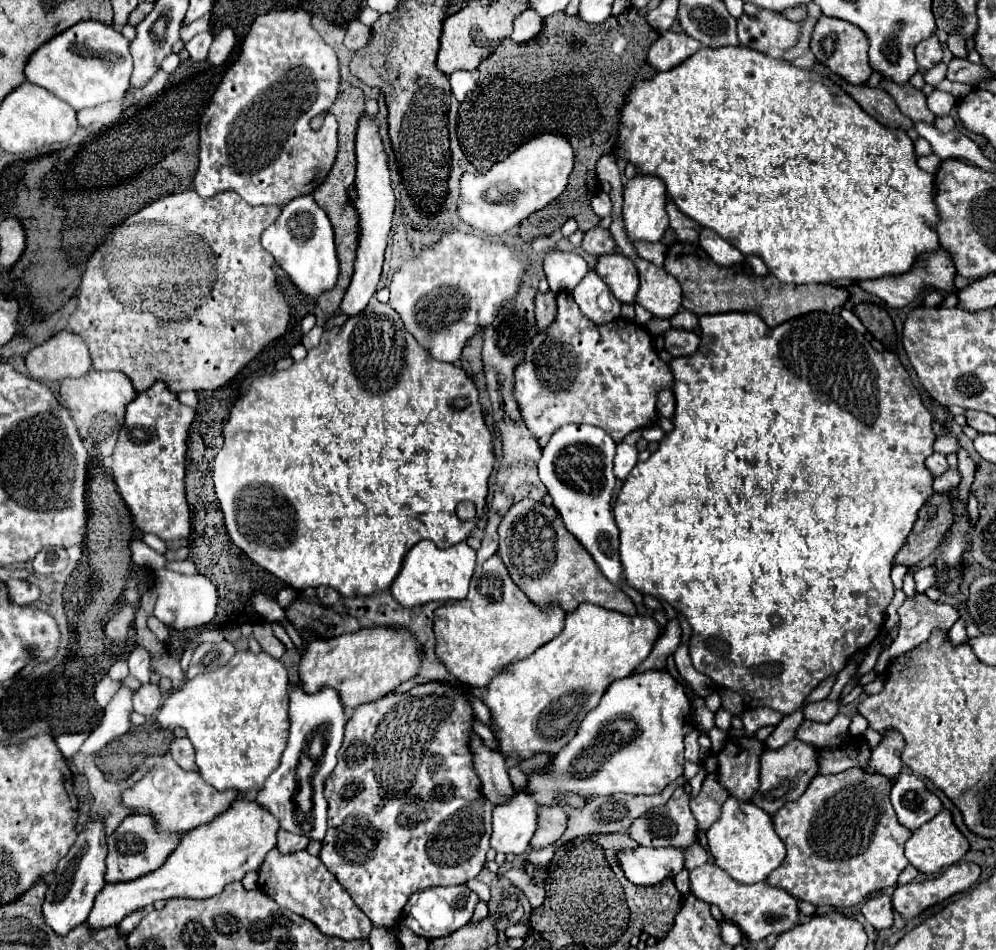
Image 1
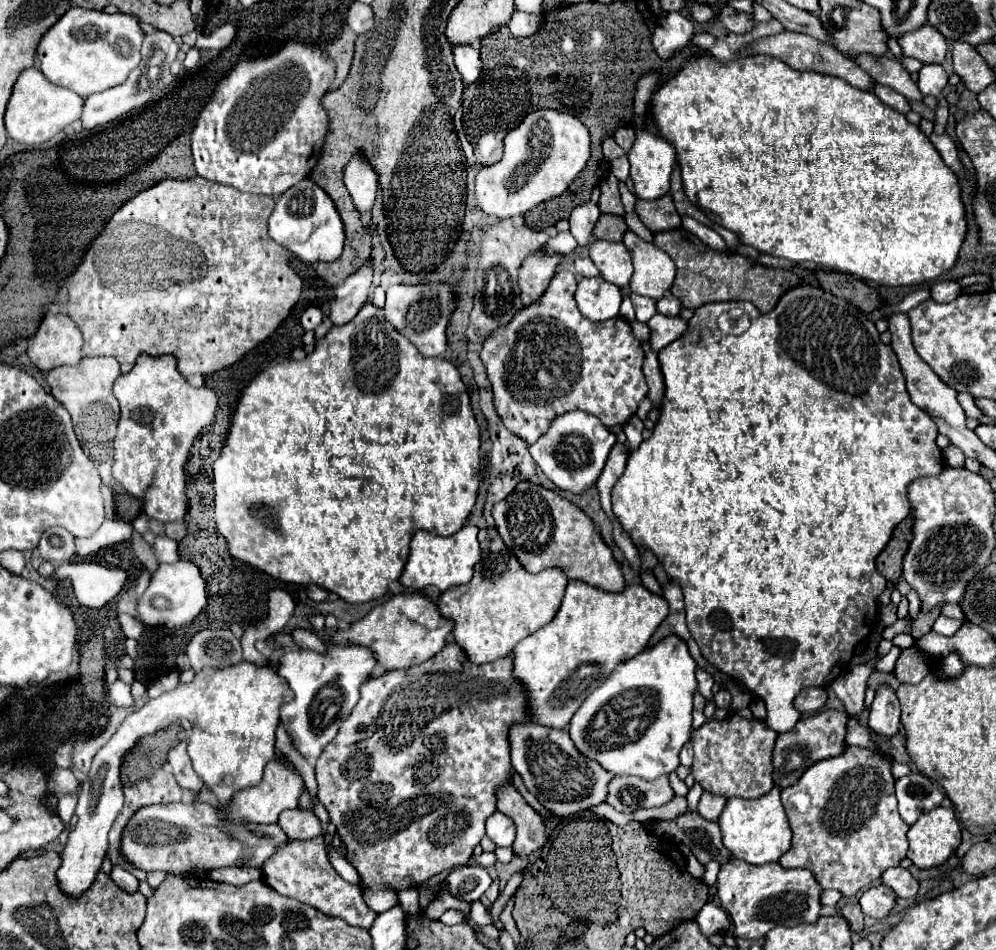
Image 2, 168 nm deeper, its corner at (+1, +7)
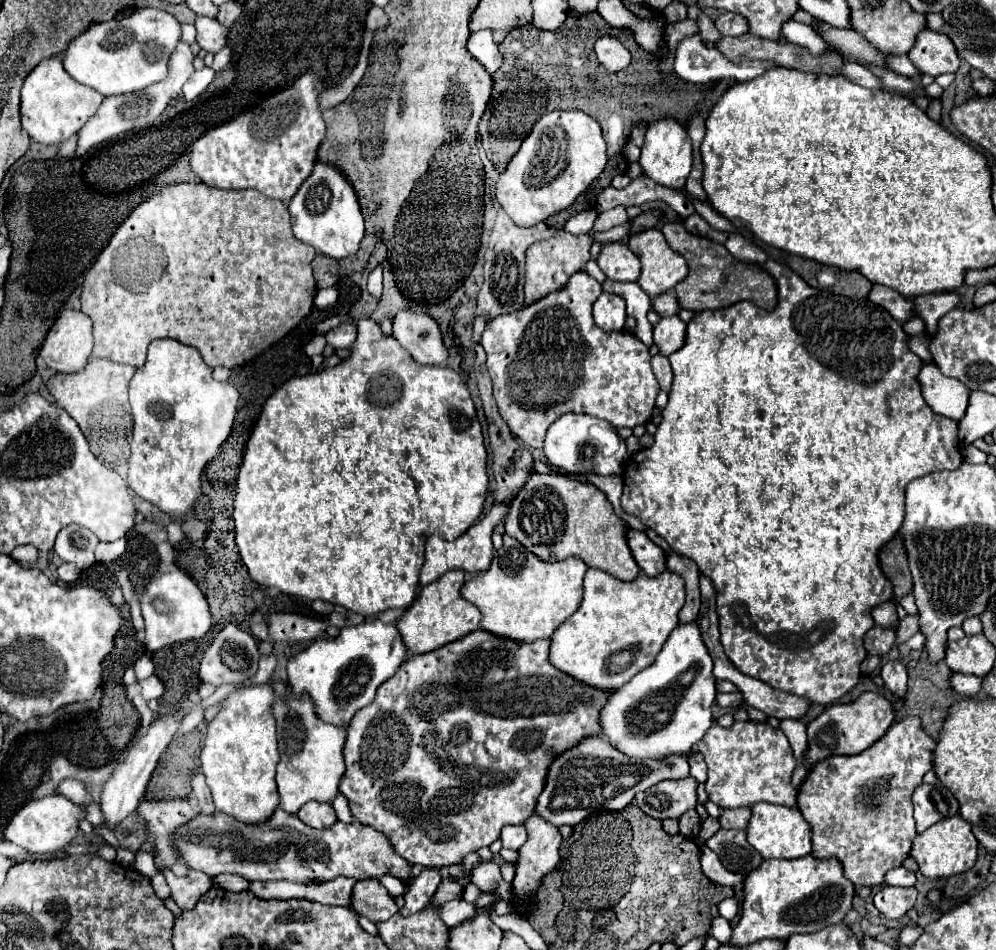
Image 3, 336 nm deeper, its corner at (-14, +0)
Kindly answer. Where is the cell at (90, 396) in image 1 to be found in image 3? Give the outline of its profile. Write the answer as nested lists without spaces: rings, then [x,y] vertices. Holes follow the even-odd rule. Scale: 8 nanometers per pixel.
[[[89,360],[83,372],[75,374],[55,374],[47,388],[55,396],[55,402],[73,416],[81,432],[87,436],[91,452],[101,464],[121,466],[129,460],[129,442],[131,442],[131,406],[127,400],[127,386],[135,374],[133,366],[117,364],[113,360]]]

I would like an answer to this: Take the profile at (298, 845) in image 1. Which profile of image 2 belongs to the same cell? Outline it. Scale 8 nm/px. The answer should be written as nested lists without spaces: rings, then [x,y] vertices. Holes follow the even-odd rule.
[[[286,809],[284,813],[280,813],[278,825],[290,835],[290,839],[312,839],[322,835],[318,817],[304,809]]]

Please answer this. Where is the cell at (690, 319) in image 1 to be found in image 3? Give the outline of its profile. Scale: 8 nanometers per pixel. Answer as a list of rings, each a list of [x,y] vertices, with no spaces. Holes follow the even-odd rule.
[[[667,292],[667,294],[657,296],[657,298],[653,300],[653,308],[655,308],[657,314],[663,316],[663,318],[675,316],[675,314],[681,310],[681,306],[679,306],[679,302],[675,300],[675,294],[673,294],[673,292]]]

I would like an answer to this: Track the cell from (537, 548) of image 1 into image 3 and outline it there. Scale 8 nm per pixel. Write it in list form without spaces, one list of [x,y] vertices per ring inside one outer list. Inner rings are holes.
[[[531,474],[523,490],[509,504],[505,532],[539,556],[539,560],[551,562],[575,556],[589,568],[605,570],[623,582],[635,580],[639,574],[639,566],[633,562],[625,540],[625,522],[615,516],[605,494],[593,484],[581,484],[557,474]]]

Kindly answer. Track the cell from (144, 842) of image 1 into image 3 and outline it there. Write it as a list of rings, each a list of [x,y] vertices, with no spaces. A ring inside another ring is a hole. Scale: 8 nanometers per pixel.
[[[275,810],[271,820],[263,824],[239,824],[223,812],[215,816],[197,814],[173,834],[173,846],[179,860],[191,868],[215,878],[219,874],[239,874],[247,880],[333,880],[337,876],[353,876],[357,880],[391,874],[409,880],[411,864],[395,854],[389,840],[359,822],[335,822],[333,828],[315,830],[307,828],[297,816]]]

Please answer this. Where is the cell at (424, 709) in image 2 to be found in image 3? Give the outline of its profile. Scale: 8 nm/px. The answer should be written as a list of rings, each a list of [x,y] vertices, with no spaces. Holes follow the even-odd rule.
[[[475,630],[465,638],[455,640],[435,652],[407,658],[395,672],[395,676],[377,688],[375,702],[357,712],[355,718],[351,720],[351,726],[347,726],[347,740],[343,746],[343,758],[347,770],[341,778],[339,794],[343,794],[349,800],[353,818],[363,826],[371,826],[377,832],[383,832],[399,856],[403,856],[413,866],[419,864],[423,868],[447,868],[453,864],[463,864],[463,858],[467,854],[477,852],[483,846],[491,846],[499,838],[503,826],[523,824],[527,816],[535,812],[535,802],[543,790],[545,774],[553,758],[565,752],[567,748],[573,748],[579,740],[599,734],[599,712],[609,698],[609,694],[579,684],[571,676],[555,670],[547,660],[547,652],[549,652],[549,640],[537,640],[533,644],[517,644],[511,640],[497,638],[489,632]]]

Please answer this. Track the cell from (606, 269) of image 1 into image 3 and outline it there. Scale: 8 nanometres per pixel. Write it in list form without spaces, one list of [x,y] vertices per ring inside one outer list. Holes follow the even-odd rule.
[[[621,242],[605,244],[599,252],[597,264],[607,278],[617,282],[635,282],[641,272],[639,258],[629,250],[627,244]]]

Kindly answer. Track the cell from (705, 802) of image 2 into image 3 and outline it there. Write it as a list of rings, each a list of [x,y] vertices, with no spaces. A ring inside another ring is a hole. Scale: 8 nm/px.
[[[729,808],[729,810],[721,810],[719,824],[721,824],[721,828],[745,830],[745,826],[749,822],[749,816],[751,816],[751,810],[749,808]]]

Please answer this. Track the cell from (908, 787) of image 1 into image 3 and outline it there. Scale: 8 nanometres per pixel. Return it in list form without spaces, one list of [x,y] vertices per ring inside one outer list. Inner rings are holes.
[[[919,784],[913,792],[917,832],[925,832],[935,822],[955,816],[959,802],[953,792],[941,784]]]

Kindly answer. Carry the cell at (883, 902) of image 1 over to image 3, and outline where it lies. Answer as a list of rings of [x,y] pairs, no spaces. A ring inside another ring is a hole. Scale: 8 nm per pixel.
[[[883,886],[875,896],[875,908],[889,920],[899,920],[915,906],[917,890],[915,888],[895,888],[895,886]]]

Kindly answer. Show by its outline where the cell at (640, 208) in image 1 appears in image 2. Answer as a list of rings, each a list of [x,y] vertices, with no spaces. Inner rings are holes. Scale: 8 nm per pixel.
[[[634,127],[636,139],[628,151],[630,177],[638,199],[658,199],[670,191],[670,173],[676,163],[676,149],[650,129]]]

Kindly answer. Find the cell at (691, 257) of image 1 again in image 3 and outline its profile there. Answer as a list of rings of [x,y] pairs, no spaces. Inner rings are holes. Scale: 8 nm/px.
[[[667,222],[663,226],[663,234],[669,242],[669,246],[679,252],[687,264],[689,264],[689,276],[675,286],[677,300],[681,308],[693,310],[693,312],[703,312],[703,310],[717,310],[717,308],[727,308],[737,302],[749,300],[757,304],[763,310],[775,310],[777,306],[777,284],[765,268],[759,264],[751,262],[741,262],[735,260],[723,244],[717,244],[709,238],[695,236],[683,228],[683,224]]]

